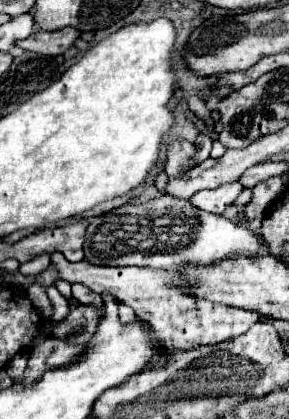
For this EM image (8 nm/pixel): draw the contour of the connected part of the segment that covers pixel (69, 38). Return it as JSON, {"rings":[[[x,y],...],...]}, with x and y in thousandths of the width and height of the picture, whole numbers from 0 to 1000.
{"rings":[[[215,67],[194,76],[125,72],[104,91],[55,100],[55,110],[69,110],[76,119],[152,129],[152,134],[201,134],[201,129],[221,129],[270,86],[277,76],[256,67]]]}

